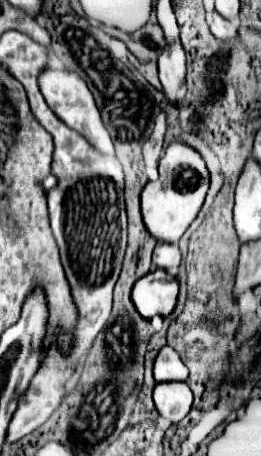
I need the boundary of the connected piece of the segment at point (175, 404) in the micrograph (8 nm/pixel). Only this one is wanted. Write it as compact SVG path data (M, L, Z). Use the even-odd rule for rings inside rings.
M163 382L155 386L153 400L159 416L175 424L189 414L193 394L185 382Z

